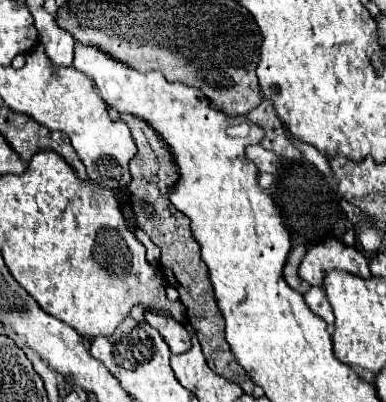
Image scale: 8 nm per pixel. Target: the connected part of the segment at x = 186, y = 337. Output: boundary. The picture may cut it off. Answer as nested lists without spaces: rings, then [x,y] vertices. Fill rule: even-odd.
[[[148,311],[144,317],[146,317],[146,323],[150,323],[154,329],[160,331],[160,335],[164,337],[164,341],[168,343],[168,347],[174,355],[186,353],[192,347],[192,341],[190,341],[192,337],[182,323],[174,321],[172,317],[152,313],[152,311]]]

